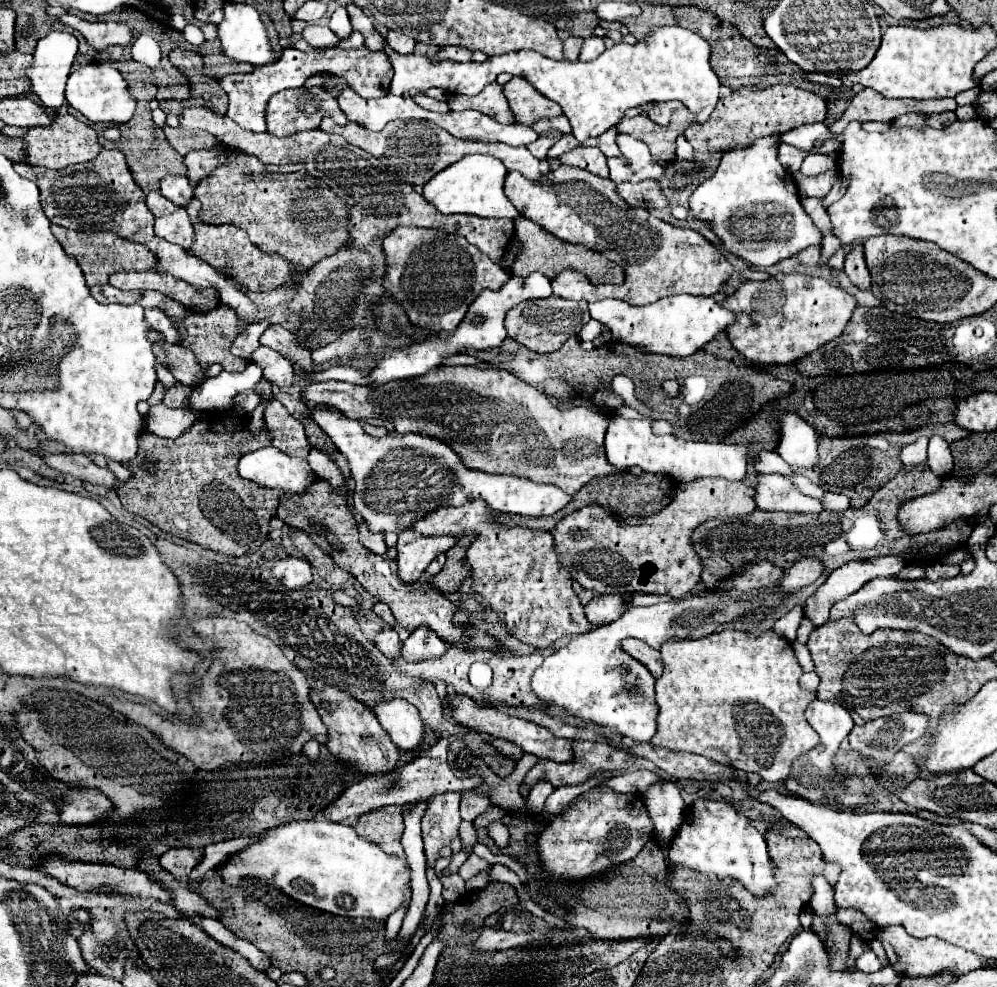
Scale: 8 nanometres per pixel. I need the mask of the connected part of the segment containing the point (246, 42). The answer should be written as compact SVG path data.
M225 3L223 13L225 17L219 23L219 39L227 57L247 61L251 65L267 65L277 61L267 27L251 5Z

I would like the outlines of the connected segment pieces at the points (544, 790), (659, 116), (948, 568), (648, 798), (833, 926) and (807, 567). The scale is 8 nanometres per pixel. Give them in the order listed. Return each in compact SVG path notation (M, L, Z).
M539 781L539 783L531 789L531 793L529 793L529 797L527 797L527 805L531 807L531 811L535 811L535 813L543 811L543 803L545 803L545 799L547 799L547 795L549 795L551 791L553 791L553 785L551 785L551 783Z
M677 101L665 103L665 105L657 107L657 111L651 111L649 119L651 119L651 121L655 121L655 123L659 123L659 125L669 125L669 121L671 121L671 115L673 115L673 109L675 109L677 105L681 105L681 103L677 103Z
M934 563L926 566L926 577L933 582L939 579L949 579L957 576L960 573L960 566L945 565Z
M655 783L645 791L643 803L653 821L653 835L657 843L667 845L685 819L685 803L681 799L679 783Z
M831 915L827 921L813 917L813 931L823 941L827 955L829 955L829 967L831 971L847 971L847 957L849 957L849 939L851 929L843 927L835 915Z
M801 559L801 563L795 563L785 577L781 579L781 593L791 595L799 589L803 589L805 585L811 585L813 581L817 581L817 577L821 575L823 567L819 559Z

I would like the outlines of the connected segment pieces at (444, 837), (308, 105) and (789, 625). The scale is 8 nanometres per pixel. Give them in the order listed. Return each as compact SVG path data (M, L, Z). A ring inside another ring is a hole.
M435 795L423 815L423 843L427 865L435 867L437 859L441 857L441 849L449 847L459 835L459 825L459 795Z
M299 87L299 89L285 89L281 93L275 93L265 107L265 121L267 121L267 131L275 137L287 137L297 131L305 129L315 129L319 127L323 117L333 117L339 125L347 123L347 115L341 111L337 101L323 89L323 87Z
M795 605L791 611L787 611L785 615L781 615L781 617L775 621L773 631L775 631L779 637L783 637L783 639L793 641L799 625L801 625L801 621L803 621L803 617L805 617L805 615L803 615L803 605Z

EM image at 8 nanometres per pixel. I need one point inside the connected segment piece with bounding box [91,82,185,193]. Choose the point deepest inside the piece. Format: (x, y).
(149, 156)

